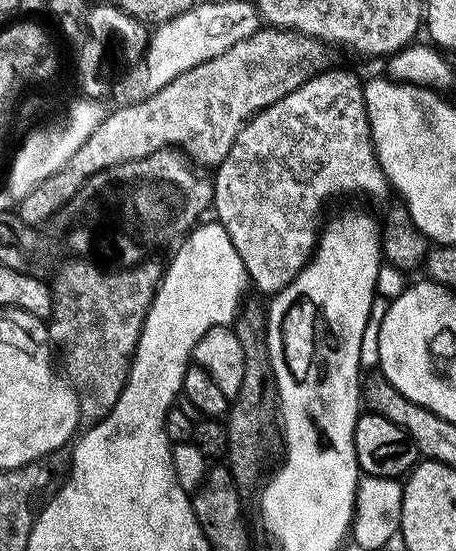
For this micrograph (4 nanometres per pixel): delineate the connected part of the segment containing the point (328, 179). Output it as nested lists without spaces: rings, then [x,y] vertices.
[[[330,67],[323,73],[318,73],[310,81],[304,81],[295,91],[291,91],[283,99],[271,103],[266,109],[261,109],[245,126],[243,126],[237,137],[233,140],[233,146],[229,153],[216,166],[213,177],[213,204],[217,209],[216,220],[226,229],[227,235],[242,260],[246,275],[251,282],[252,288],[257,288],[261,293],[277,293],[285,289],[297,276],[302,276],[303,270],[308,266],[313,250],[317,247],[319,230],[323,225],[323,217],[320,217],[321,208],[328,203],[332,197],[340,193],[373,193],[380,185],[386,184],[385,172],[377,163],[377,155],[373,152],[373,140],[369,135],[369,116],[365,114],[365,90],[363,81],[360,81],[353,73],[345,69]]]

